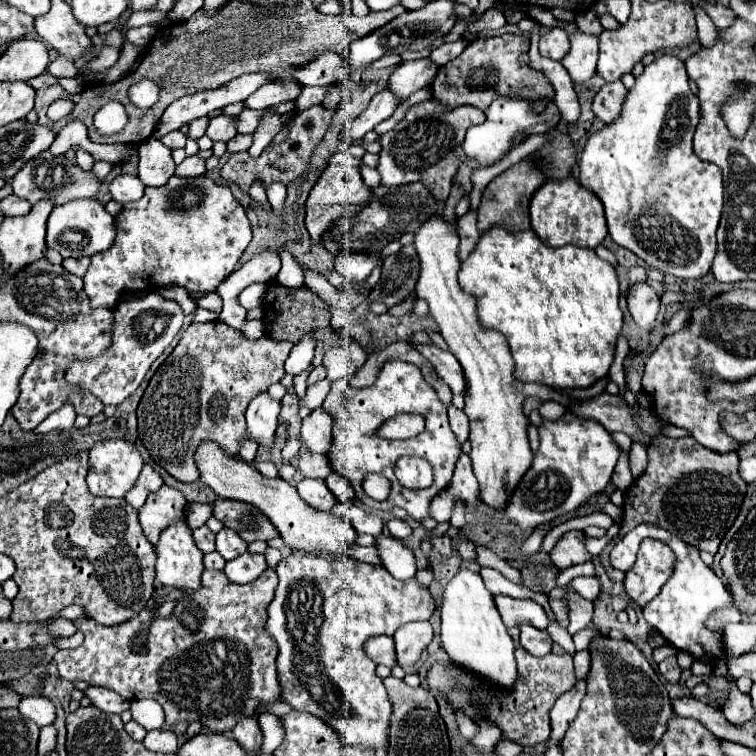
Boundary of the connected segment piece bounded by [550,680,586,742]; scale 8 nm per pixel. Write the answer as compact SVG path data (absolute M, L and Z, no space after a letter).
M578 680L572 690L564 692L556 700L556 704L550 712L550 718L552 718L552 738L550 738L550 742L560 742L564 738L564 732L568 730L568 724L576 718L580 702L582 702L584 696L586 696L586 680Z

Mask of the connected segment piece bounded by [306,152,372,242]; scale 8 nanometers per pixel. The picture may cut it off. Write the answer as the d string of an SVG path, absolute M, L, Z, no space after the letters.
M336 152L330 158L328 168L322 172L320 180L312 188L308 202L306 202L306 228L314 242L320 242L320 238L330 230L330 226L340 218L356 218L360 210L370 202L372 190L364 184L360 168L362 158L352 156L350 152Z

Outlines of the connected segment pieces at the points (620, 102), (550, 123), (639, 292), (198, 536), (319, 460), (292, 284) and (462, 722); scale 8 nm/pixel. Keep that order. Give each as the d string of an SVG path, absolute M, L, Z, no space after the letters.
M620 80L604 84L592 102L592 110L594 110L596 118L600 118L604 124L612 124L622 112L626 94L628 94L628 90L624 88L624 84Z
M496 98L488 112L486 112L486 122L468 128L466 140L464 140L464 152L468 154L468 160L460 166L456 180L458 184L464 186L464 192L470 190L470 176L476 168L480 166L490 166L498 160L502 160L502 156L506 156L512 150L512 138L516 132L524 132L524 134L546 134L548 130L556 128L560 124L560 112L554 106L554 102L548 104L548 108L542 114L534 114L530 108L530 102L526 100L518 100L518 98Z
M648 282L632 284L628 290L628 310L640 328L650 328L660 310L660 296Z
M200 526L200 528L196 528L196 532L194 532L194 542L196 542L196 546L206 554L206 552L212 552L212 550L216 550L216 544L214 544L214 540L216 540L216 536L206 528L206 526Z
M308 452L308 454L304 454L300 458L298 468L300 468L300 472L304 476L308 476L308 478L322 478L322 480L332 472L326 456L324 454L312 454L312 452Z
M285 249L279 253L281 269L276 280L289 288L298 288L304 285L304 275L302 269L292 258L292 255Z
M455 711L455 717L460 734L464 739L470 741L478 732L478 727L471 718L463 715L461 711Z

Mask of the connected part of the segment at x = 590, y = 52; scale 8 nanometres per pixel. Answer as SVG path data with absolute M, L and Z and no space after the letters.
M580 30L576 34L570 34L572 48L562 58L562 66L568 70L570 78L576 84L586 82L596 72L596 60L598 60L598 38L582 34Z

